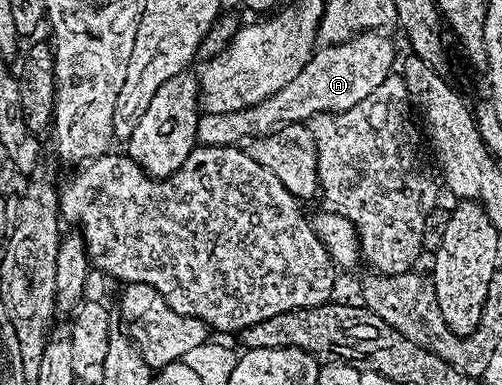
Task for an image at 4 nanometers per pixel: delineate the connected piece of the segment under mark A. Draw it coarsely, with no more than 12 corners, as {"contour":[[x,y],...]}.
{"contour":[[369,30],[318,48],[283,89],[202,114],[197,141],[238,146],[284,123],[339,114],[392,74]]}

